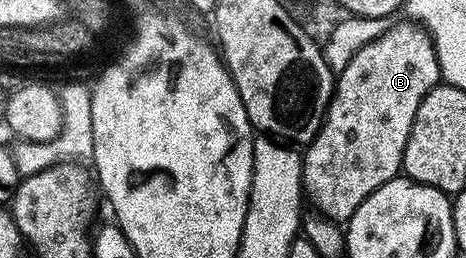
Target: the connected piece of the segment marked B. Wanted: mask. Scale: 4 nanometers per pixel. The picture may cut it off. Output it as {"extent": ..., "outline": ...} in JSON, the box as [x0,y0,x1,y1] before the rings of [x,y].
{"extent":[303,22,441,222],"outline":[[[415,22],[403,23],[387,27],[376,40],[362,46],[362,50],[358,50],[358,54],[354,54],[354,58],[350,58],[350,62],[338,73],[324,125],[303,153],[303,195],[312,199],[311,207],[320,211],[326,219],[347,222],[354,210],[362,206],[364,199],[378,190],[378,186],[401,175],[404,147],[410,138],[418,106],[429,90],[441,83],[436,46],[428,35],[428,29]]]}

